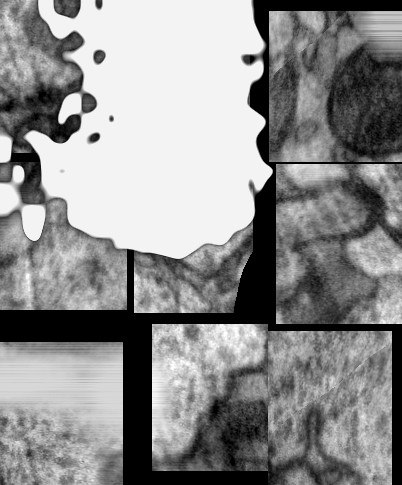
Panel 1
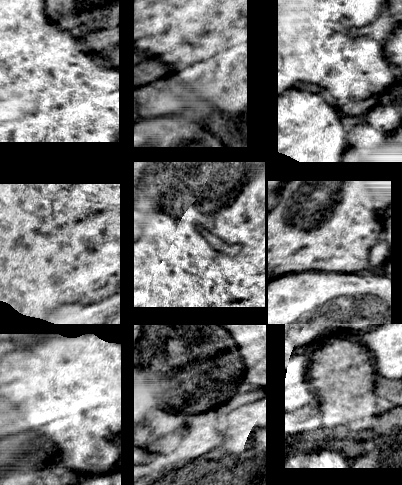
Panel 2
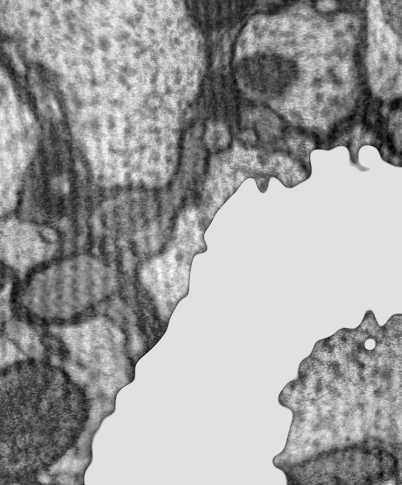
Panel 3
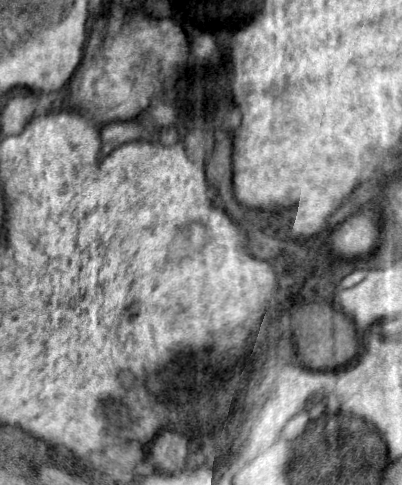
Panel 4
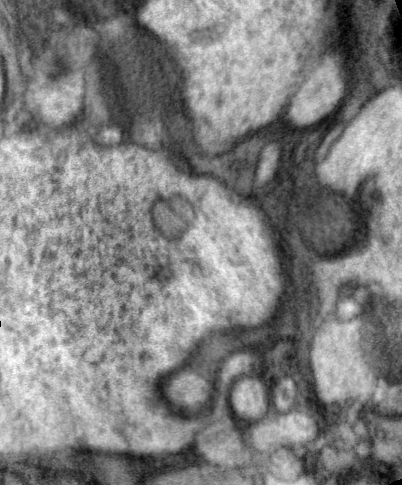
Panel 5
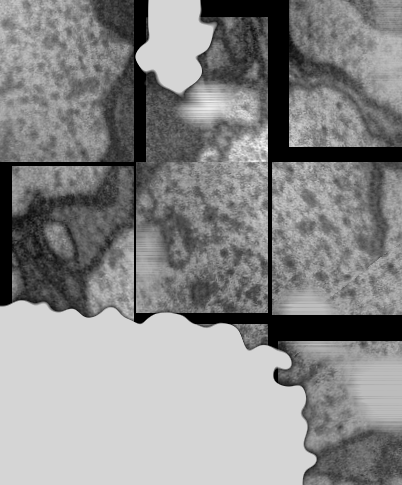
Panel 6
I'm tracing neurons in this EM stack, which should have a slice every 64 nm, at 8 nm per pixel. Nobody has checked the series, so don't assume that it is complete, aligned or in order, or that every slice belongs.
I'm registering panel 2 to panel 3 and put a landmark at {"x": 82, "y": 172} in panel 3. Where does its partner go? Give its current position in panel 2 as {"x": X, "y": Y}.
{"x": 18, "y": 467}

